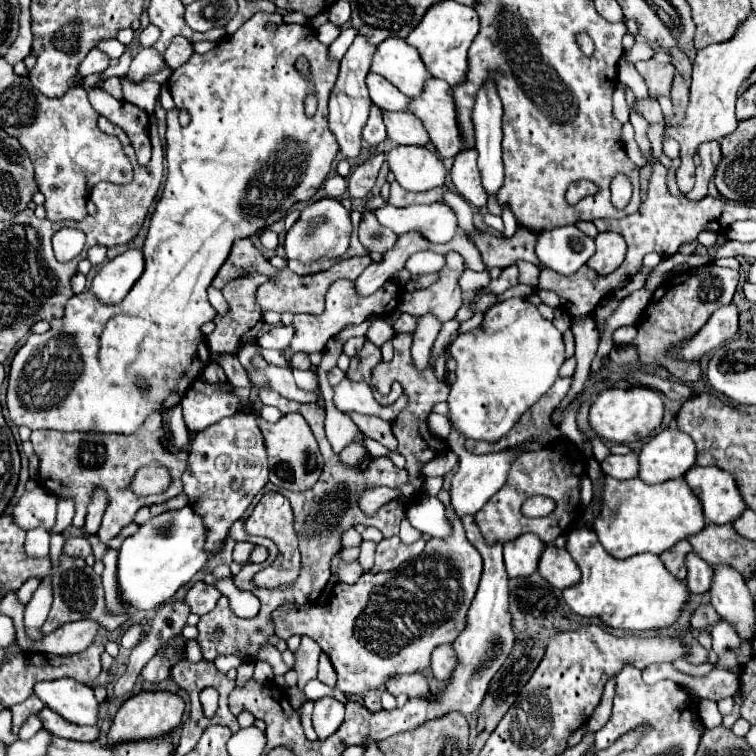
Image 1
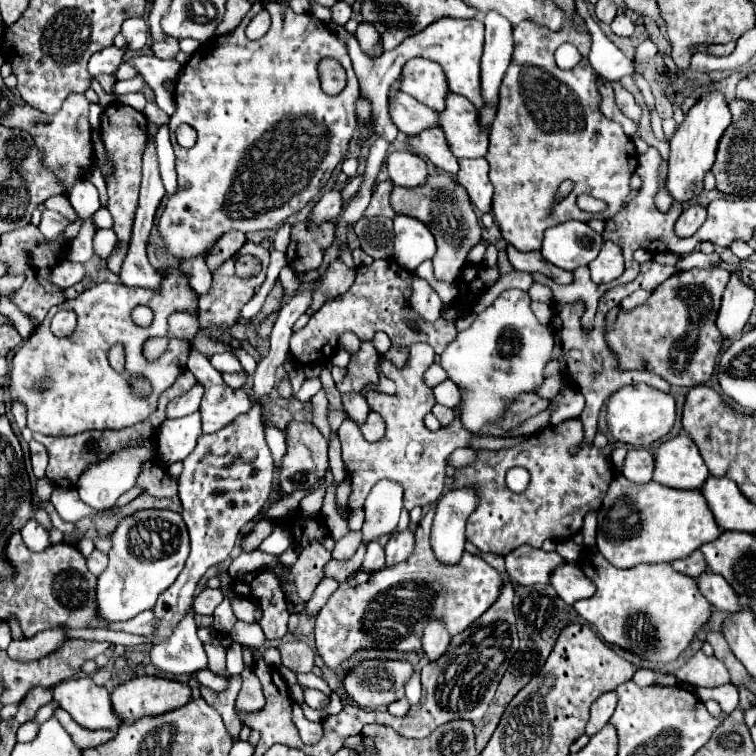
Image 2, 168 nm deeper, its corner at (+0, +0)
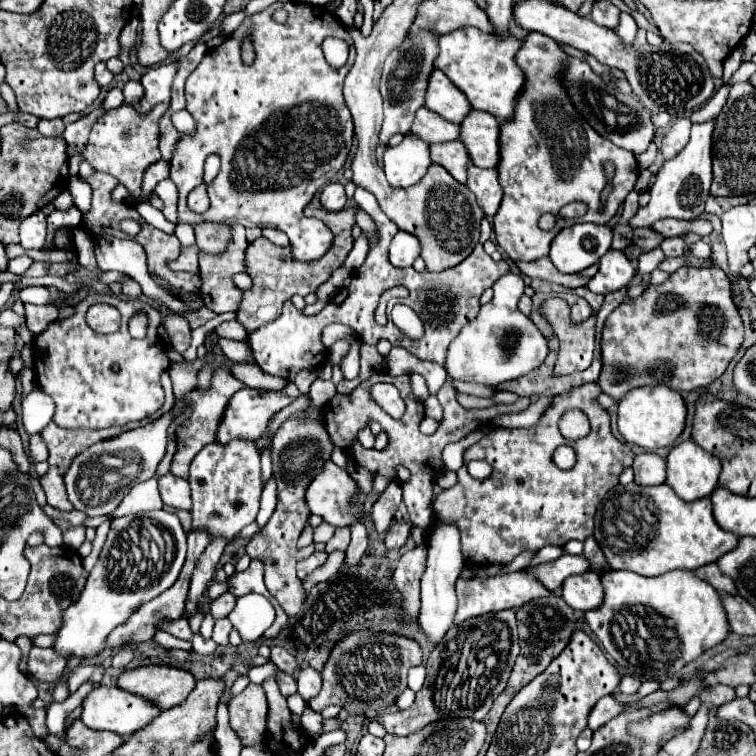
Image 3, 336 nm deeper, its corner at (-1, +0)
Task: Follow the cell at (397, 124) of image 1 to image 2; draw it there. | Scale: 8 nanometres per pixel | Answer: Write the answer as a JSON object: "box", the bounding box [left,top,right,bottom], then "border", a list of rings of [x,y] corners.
{"box":[408,129,458,175],"border":[[[426,129],[416,137],[408,137],[408,145],[414,153],[432,161],[432,165],[436,165],[438,169],[448,171],[452,175],[458,173],[458,159],[450,151],[442,129]]]}

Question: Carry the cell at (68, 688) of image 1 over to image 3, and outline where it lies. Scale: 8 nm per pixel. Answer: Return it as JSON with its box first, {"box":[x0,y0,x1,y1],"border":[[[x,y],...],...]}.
{"box":[81,685,159,739],"border":[[[99,685],[97,689],[93,689],[85,699],[83,699],[83,705],[81,705],[81,721],[89,727],[89,729],[99,729],[99,731],[113,731],[117,735],[121,735],[123,739],[127,739],[129,735],[133,735],[137,729],[145,727],[153,717],[159,715],[159,709],[137,697],[137,695],[129,695],[129,693],[123,693],[123,689],[115,689],[115,687],[105,687],[105,685]]]}

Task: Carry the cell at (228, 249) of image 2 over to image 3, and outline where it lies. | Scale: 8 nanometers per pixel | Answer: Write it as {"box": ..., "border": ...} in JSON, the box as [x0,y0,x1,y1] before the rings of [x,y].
{"box":[195,225,231,255],"border":[[[197,225],[195,227],[195,237],[197,237],[197,247],[203,253],[209,255],[219,255],[225,251],[229,245],[231,229],[225,225]]]}

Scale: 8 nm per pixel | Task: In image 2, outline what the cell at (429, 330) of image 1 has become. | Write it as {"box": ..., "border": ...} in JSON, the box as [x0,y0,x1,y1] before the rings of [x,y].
{"box":[412,275,442,323],"border":[[[418,275],[414,277],[414,283],[412,283],[412,309],[430,323],[436,321],[442,309],[442,301],[436,295],[436,291]]]}

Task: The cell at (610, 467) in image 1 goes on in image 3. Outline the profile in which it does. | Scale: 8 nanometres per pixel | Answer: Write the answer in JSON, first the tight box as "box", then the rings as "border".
{"box":[633,453,665,485],"border":[[[637,453],[633,461],[637,485],[661,485],[665,483],[665,459],[655,453]]]}

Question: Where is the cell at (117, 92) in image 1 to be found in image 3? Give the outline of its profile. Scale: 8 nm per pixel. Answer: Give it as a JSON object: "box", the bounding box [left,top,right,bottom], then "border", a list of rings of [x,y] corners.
{"box":[95,63,113,87],"border":[[[97,63],[97,65],[95,65],[95,79],[97,79],[97,83],[99,83],[101,87],[105,87],[105,85],[111,85],[113,73],[105,67],[105,63]]]}

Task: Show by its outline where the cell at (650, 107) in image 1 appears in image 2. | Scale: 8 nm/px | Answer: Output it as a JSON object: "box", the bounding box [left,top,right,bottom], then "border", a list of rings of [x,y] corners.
{"box":[612,81,642,121],"border":[[[612,81],[612,87],[614,87],[614,99],[616,99],[616,105],[634,121],[640,121],[640,115],[642,115],[642,109],[640,105],[636,105],[634,101],[634,95],[626,89],[620,87],[620,81]]]}

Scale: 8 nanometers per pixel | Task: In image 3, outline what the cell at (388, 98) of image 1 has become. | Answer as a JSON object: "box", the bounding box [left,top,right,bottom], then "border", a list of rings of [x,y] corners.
{"box":[411,107,459,143],"border":[[[421,107],[415,113],[411,133],[415,133],[419,139],[423,139],[427,143],[441,143],[441,141],[457,139],[459,137],[459,125],[445,121],[441,115]]]}

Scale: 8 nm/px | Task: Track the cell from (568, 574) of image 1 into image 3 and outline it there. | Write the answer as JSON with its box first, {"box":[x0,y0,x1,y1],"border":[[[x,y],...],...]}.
{"box":[561,571,603,611],"border":[[[587,571],[567,577],[561,589],[561,597],[575,611],[595,609],[595,605],[601,605],[603,601],[603,585],[599,573]]]}

